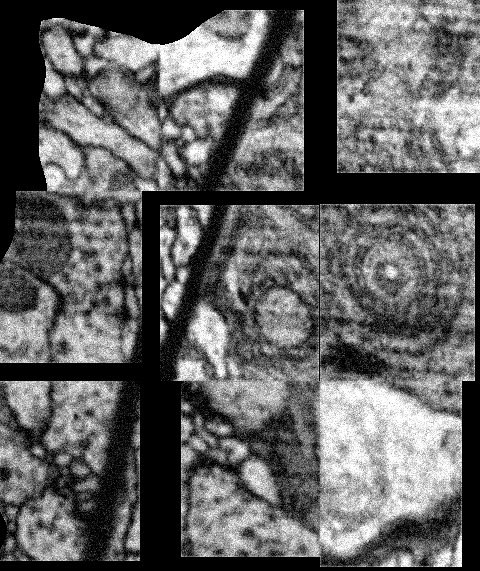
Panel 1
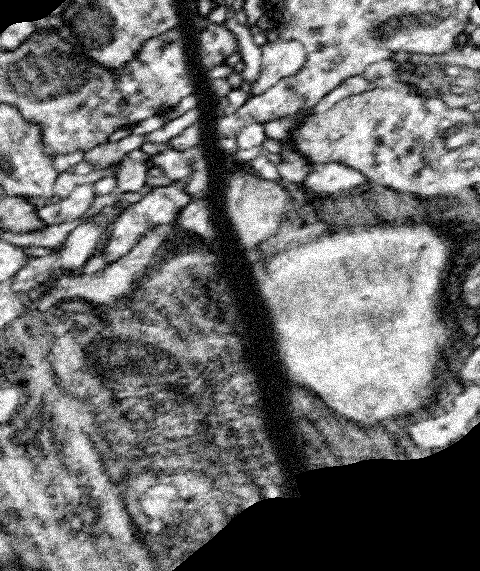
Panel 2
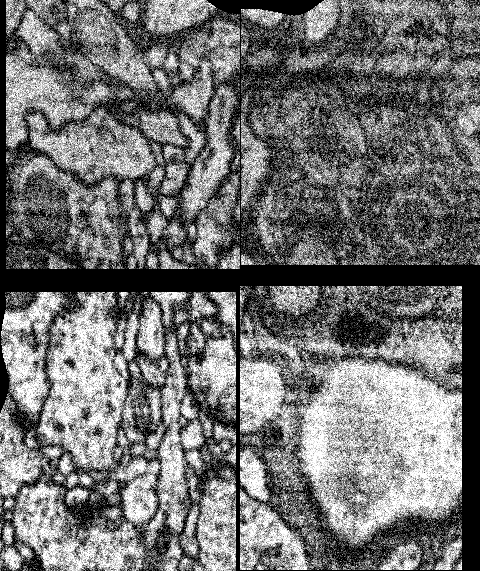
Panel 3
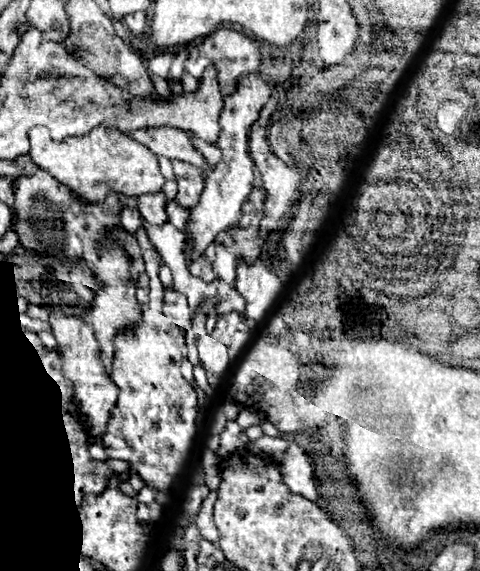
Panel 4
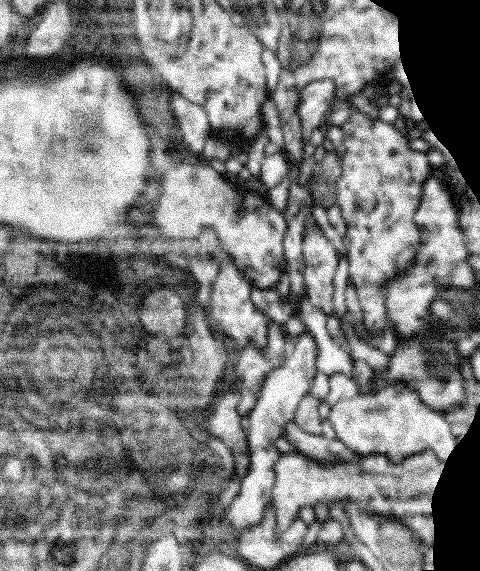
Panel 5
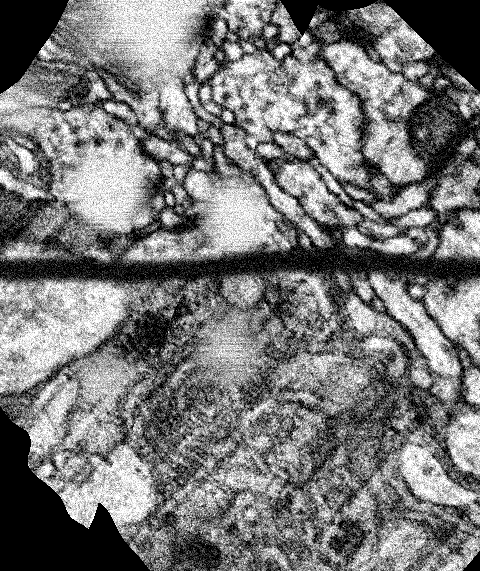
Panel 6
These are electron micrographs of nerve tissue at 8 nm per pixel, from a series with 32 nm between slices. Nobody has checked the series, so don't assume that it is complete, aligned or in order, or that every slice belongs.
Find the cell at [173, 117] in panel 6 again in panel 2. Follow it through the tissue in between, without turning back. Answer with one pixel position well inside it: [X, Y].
[280, 60]

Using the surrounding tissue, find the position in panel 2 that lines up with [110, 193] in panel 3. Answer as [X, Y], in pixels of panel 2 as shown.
[60, 141]

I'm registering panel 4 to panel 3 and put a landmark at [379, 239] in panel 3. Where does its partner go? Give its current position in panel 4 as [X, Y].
[353, 236]

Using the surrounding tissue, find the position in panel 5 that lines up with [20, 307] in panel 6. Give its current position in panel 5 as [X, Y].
[24, 158]

